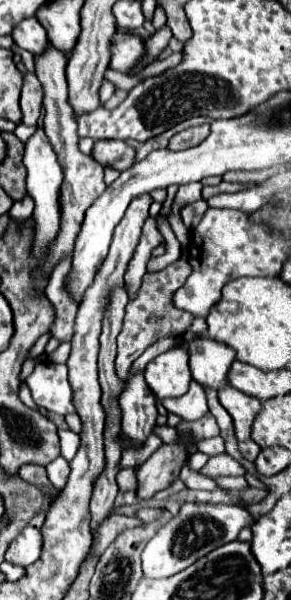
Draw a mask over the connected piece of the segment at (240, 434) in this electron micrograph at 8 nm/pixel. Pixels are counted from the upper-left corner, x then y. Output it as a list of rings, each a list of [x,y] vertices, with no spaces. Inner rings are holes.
[[[225,386],[219,390],[219,402],[233,418],[237,440],[239,442],[247,440],[251,436],[251,424],[261,410],[261,402],[253,396],[247,396],[247,394],[231,388],[231,386]]]

